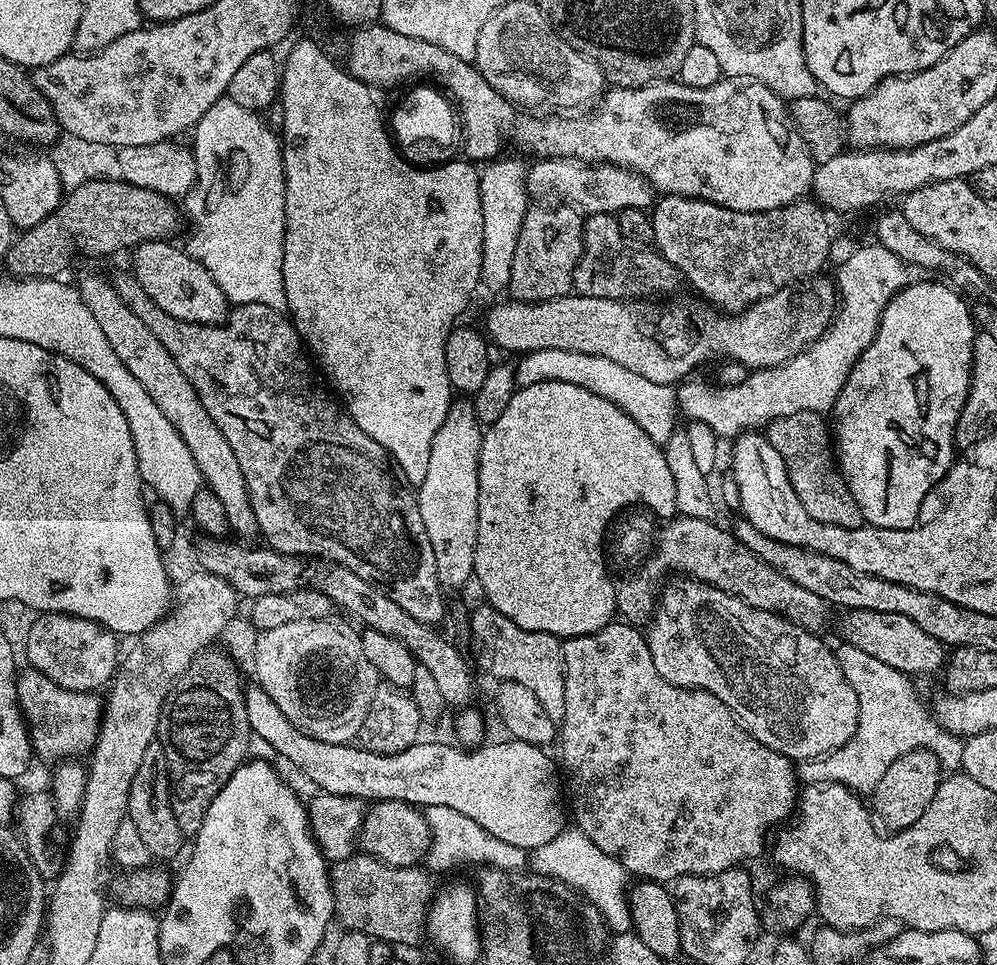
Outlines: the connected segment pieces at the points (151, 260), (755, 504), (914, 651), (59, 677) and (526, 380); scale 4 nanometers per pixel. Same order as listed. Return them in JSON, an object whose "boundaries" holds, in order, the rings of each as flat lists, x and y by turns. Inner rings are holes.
{"boundaries":[[[167,239,146,240,135,245,136,281,146,290,146,294,166,314,184,324,203,324,220,326,225,323,230,311,228,299,214,282,214,278,197,260,193,260,185,251,175,248]],[[745,430,731,445,732,476,740,487,740,508,743,519,749,520,762,534,792,544,792,506,800,501,788,481,788,471,767,435]],[[849,608,843,615,844,617,840,620,840,636,848,643,849,649,857,648,864,651,865,654,871,654,874,658,878,658,878,662,886,662,886,666,903,672,909,678,926,676,930,672,938,671,943,664,946,664,946,656,944,660,945,645,941,644,939,640,930,638,930,634,926,634,926,630,922,630,922,626,918,626,918,622,910,622,910,618,906,618,906,614,875,612,866,608]],[[41,612,37,615,34,626,31,627,28,663,63,688,69,688,75,692,93,692,100,690,100,687,103,689,118,671,116,640,118,641,117,633,100,624,95,624,92,620,68,616,65,612]],[[543,348,531,353,532,364,520,364,516,368,516,384,521,388,537,384,543,380,557,380,558,382,570,382,574,386,582,386,602,398,606,398,612,404,616,404,627,414,630,419,656,444,664,445,674,434,678,426,678,411,676,405,676,393,673,385,655,384,650,382,642,374,630,370,626,366,620,366,605,356,571,352,570,350,558,350,557,348]]]}

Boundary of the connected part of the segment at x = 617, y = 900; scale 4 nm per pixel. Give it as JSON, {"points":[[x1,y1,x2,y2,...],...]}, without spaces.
{"points":[[572,826,563,832,559,832,553,840,534,849,531,856,531,871,533,873,542,876,551,876,553,880,560,880,577,893,583,894,585,897,588,895,587,899,599,908,601,917,603,917,609,925,612,923,614,927,620,928,616,930,624,930,627,929,624,927,629,927,630,904,626,899,626,888,624,892,624,879,626,879,624,865,621,864,619,860,615,860,610,854,598,850,598,846,594,846,594,842,590,842,590,838,586,838,586,834,580,831,579,828]]}

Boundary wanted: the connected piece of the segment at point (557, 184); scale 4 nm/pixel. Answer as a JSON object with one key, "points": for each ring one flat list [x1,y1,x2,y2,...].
{"points":[[550,156,535,161,533,168,526,172,526,191,533,201,555,202,565,208,575,208,585,217,594,214,615,214,623,208,651,209,654,204,654,189,644,176,631,172,628,168,619,168,616,164,593,164,587,160,575,160,572,156]]}

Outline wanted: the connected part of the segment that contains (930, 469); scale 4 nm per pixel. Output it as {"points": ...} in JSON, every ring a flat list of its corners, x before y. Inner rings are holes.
{"points":[[909,282,900,289,886,306,872,344,858,357,837,396,834,440,838,445,840,475,848,484,850,494,854,494,861,517,874,528,913,527,921,502,954,464,952,451,958,448,956,424,968,398,972,343,978,328,970,308,956,293,959,291,944,284]]}

